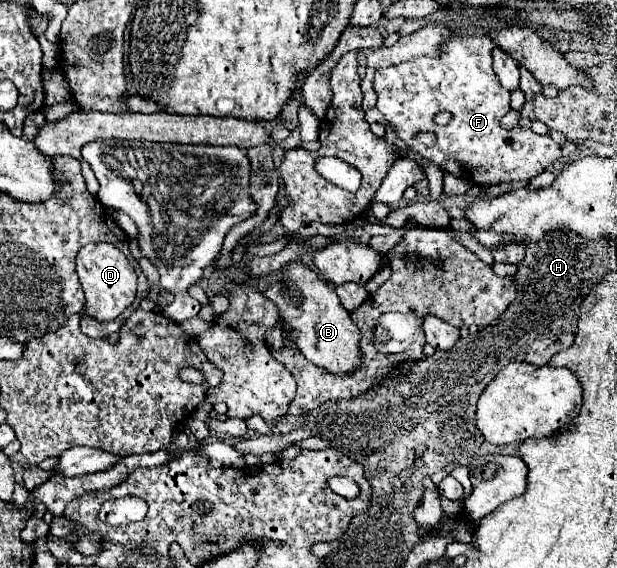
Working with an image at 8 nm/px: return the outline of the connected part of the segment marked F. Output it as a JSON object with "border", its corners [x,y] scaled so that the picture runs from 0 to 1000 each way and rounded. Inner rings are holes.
{"border":[[[731,63],[718,85],[715,95],[705,99],[676,99],[663,109],[650,109],[643,116],[618,120],[608,127],[608,162],[614,169],[611,190],[621,197],[627,215],[640,225],[640,236],[673,268],[695,278],[702,289],[708,289],[715,299],[763,317],[780,327],[793,324],[815,324],[815,320],[841,320],[841,317],[861,317],[864,310],[877,306],[880,299],[900,292],[912,275],[906,268],[906,254],[896,250],[890,236],[874,239],[861,225],[841,225],[831,229],[812,225],[812,208],[825,197],[825,162],[812,155],[802,127],[799,127],[799,92],[802,77],[789,63]],[[712,197],[728,197],[734,211],[724,222],[705,218],[705,204]],[[679,232],[699,232],[705,236],[705,254],[695,261],[682,254],[673,239]]]}

